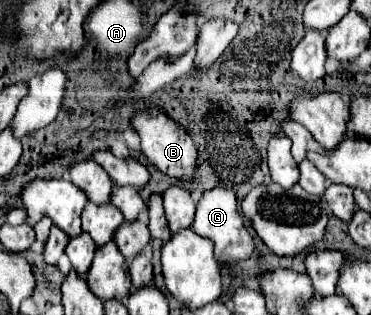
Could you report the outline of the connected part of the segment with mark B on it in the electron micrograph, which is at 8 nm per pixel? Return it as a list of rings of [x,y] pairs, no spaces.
[[[136,111],[132,117],[132,127],[142,139],[142,153],[148,157],[148,161],[162,171],[168,177],[174,177],[178,181],[192,181],[194,173],[198,169],[198,151],[194,141],[188,137],[184,127],[180,127],[176,121],[172,121],[168,115],[158,113],[152,117],[148,111]]]

